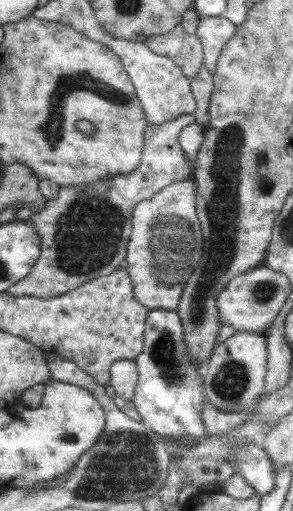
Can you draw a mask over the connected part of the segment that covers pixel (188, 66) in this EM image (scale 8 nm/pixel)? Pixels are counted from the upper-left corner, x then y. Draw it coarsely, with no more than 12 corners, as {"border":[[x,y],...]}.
{"border":[[182,29],[143,43],[171,58],[189,80],[202,66],[200,40]]}

